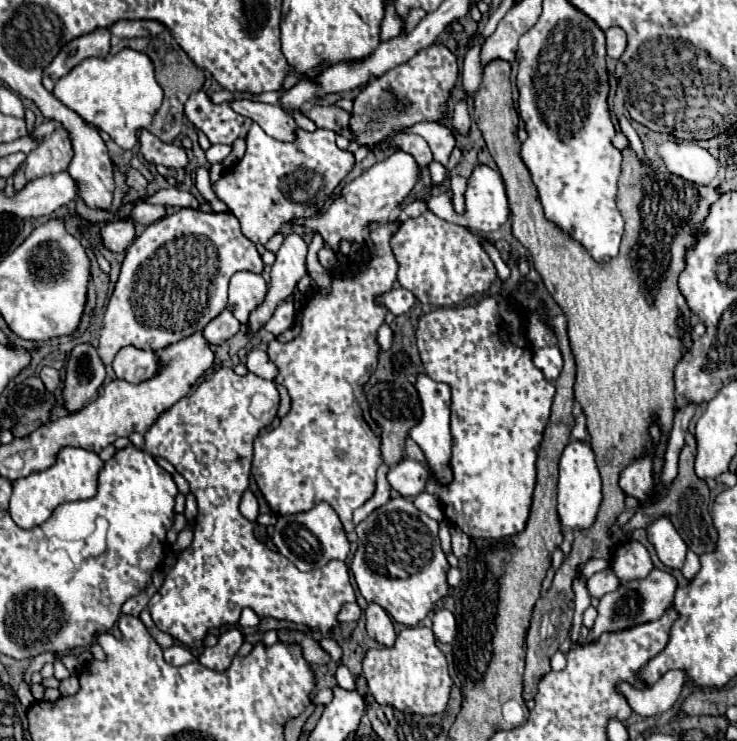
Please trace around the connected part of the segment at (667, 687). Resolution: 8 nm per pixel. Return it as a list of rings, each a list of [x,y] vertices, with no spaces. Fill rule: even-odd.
[[[671,670],[665,672],[659,682],[645,690],[637,690],[629,684],[619,684],[619,692],[627,698],[633,712],[639,716],[659,716],[665,710],[673,708],[673,704],[679,700],[679,694],[687,682],[687,672],[683,670]]]

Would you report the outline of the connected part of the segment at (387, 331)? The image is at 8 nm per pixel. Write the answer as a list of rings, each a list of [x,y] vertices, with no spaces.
[[[383,324],[383,326],[379,328],[379,334],[377,334],[377,344],[379,344],[379,348],[381,348],[381,350],[391,348],[391,340],[393,340],[393,332],[391,332],[391,328],[389,328],[387,324]]]

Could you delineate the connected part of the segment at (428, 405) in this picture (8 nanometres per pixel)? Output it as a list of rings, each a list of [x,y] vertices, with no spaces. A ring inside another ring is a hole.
[[[419,374],[415,388],[419,392],[421,404],[423,404],[423,416],[419,420],[419,424],[415,428],[411,428],[409,436],[423,448],[425,458],[429,462],[429,466],[433,468],[433,472],[437,474],[439,480],[449,480],[451,472],[449,472],[449,456],[451,456],[451,432],[449,432],[449,386],[431,380],[427,374]]]

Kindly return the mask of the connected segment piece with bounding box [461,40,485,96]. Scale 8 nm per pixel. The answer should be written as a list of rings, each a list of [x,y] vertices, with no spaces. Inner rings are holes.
[[[481,40],[477,46],[473,46],[465,60],[463,60],[463,72],[461,72],[461,78],[463,78],[463,88],[467,92],[467,96],[473,96],[475,90],[479,88],[481,84],[481,76],[483,76],[483,68],[479,64],[479,52],[481,52],[481,46],[483,46],[485,40]]]

